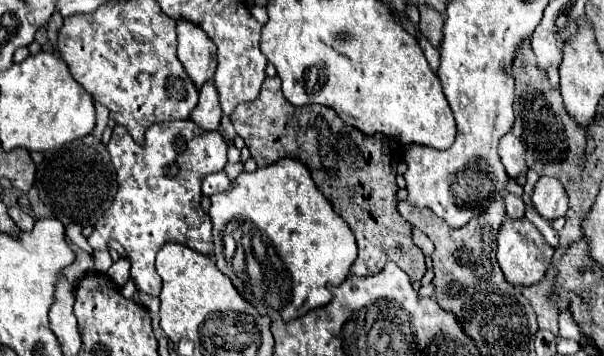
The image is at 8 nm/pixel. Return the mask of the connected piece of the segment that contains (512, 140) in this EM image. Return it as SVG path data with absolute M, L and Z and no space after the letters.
M508 133L504 137L504 141L500 141L500 157L502 157L502 163L504 163L510 179L516 179L520 173L528 171L524 143L518 137L514 137L512 133Z

